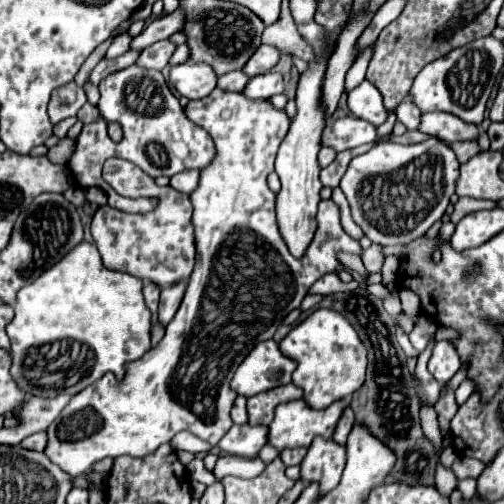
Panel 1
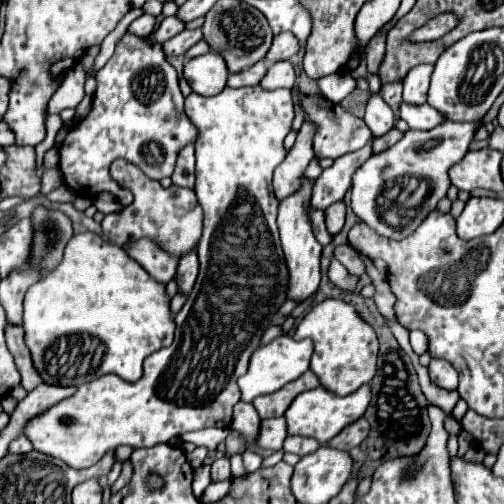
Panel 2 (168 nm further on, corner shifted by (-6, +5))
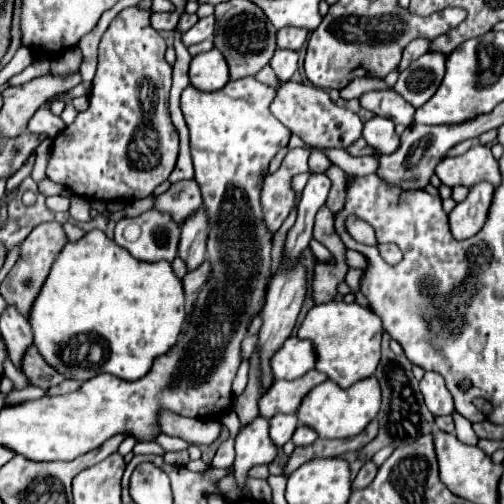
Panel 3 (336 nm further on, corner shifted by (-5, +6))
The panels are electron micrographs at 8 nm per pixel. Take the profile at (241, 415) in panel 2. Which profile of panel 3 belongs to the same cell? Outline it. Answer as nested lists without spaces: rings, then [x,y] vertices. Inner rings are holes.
[[[257,416],[253,422],[241,426],[239,434],[235,436],[235,480],[239,482],[243,496],[249,498],[245,492],[245,478],[249,468],[255,464],[269,464],[277,456],[277,448],[271,444],[269,438],[269,422],[263,416]]]

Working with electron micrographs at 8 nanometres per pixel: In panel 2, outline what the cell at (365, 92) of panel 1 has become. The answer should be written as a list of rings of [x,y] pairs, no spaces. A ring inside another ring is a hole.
[[[380,93],[372,95],[368,105],[366,105],[366,115],[364,115],[364,121],[366,125],[370,127],[372,135],[374,137],[380,137],[380,135],[386,135],[394,123],[396,123],[396,117],[394,117],[394,111],[386,105],[386,101],[380,97]]]

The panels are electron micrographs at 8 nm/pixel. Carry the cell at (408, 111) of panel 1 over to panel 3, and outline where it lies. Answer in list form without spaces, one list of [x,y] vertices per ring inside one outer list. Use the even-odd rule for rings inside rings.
[[[427,52],[399,74],[393,90],[397,90],[409,104],[419,108],[435,94],[443,80],[443,74],[445,58],[441,54]]]

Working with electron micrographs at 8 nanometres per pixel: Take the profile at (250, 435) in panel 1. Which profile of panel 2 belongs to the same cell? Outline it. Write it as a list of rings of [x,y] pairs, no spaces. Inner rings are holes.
[[[284,417],[264,419],[262,427],[260,427],[260,435],[258,435],[258,447],[278,451],[278,449],[282,449],[286,435],[288,435],[288,431],[286,431],[286,419]]]

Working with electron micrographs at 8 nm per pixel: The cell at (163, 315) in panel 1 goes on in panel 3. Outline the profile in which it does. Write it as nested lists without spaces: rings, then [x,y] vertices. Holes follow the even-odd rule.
[[[201,208],[181,226],[179,258],[187,264],[189,272],[205,262],[205,242],[207,242],[207,216],[203,216]]]

